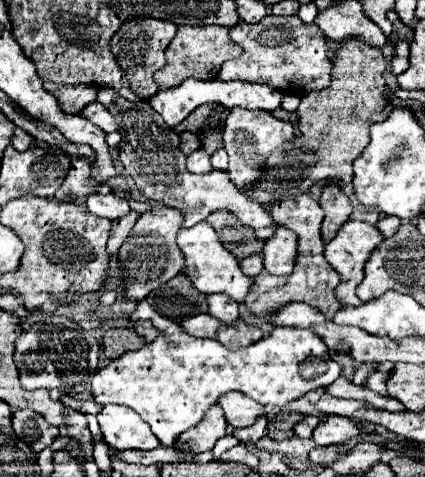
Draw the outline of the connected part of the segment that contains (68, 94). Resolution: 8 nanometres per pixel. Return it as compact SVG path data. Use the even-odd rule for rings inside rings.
M45 84L47 90L55 92L57 100L61 102L65 112L79 114L81 108L85 108L89 102L97 98L97 90L93 86L77 84L77 86L61 86L61 84Z

